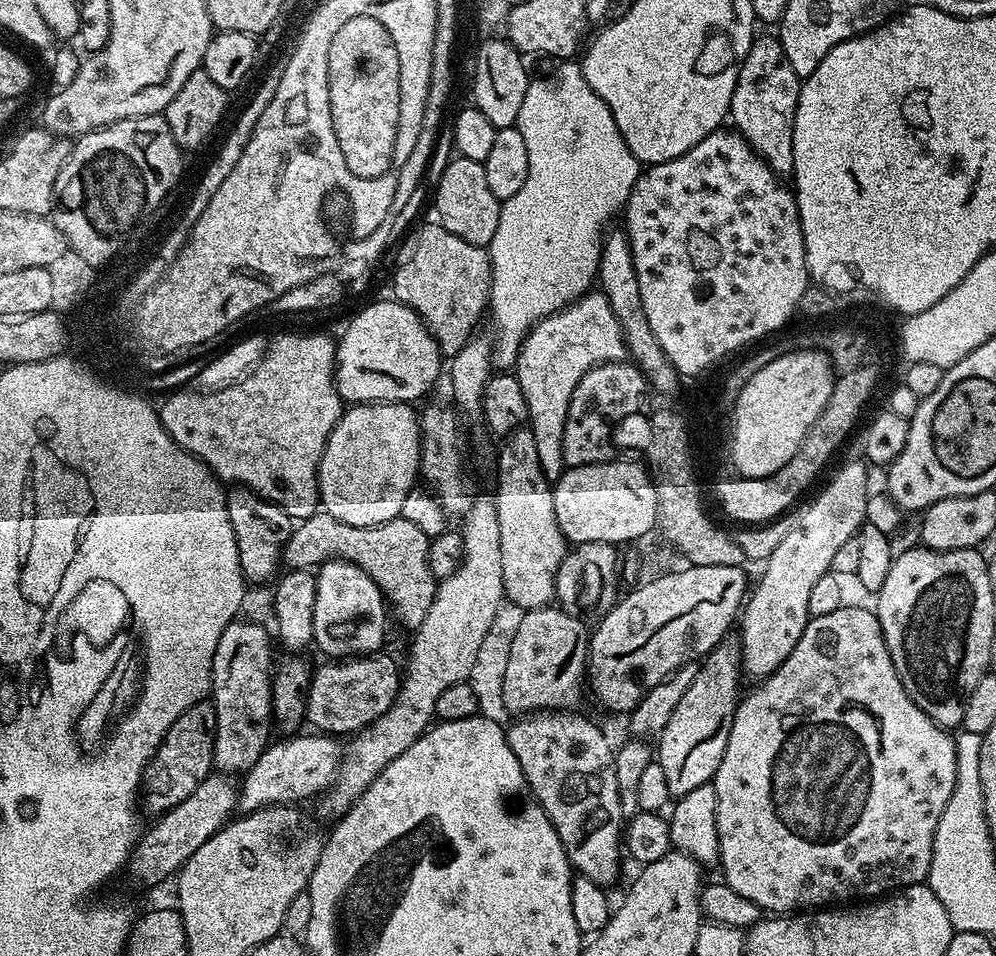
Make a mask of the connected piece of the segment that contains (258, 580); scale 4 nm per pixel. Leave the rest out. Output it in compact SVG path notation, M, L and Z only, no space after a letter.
M243 486L233 487L226 499L230 526L234 526L234 542L238 542L238 562L245 581L249 585L264 584L268 579L271 581L277 575L276 567L281 567L284 544L292 536L292 517L287 516L278 505L263 500L257 492Z

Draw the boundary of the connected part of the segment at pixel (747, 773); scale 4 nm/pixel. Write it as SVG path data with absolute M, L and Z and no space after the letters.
M841 606L834 610L834 614L822 614L813 616L808 621L802 638L798 638L798 646L790 650L790 658L778 666L778 670L763 677L760 684L752 693L745 695L736 705L736 713L730 726L730 738L726 742L726 754L722 754L722 762L718 766L714 783L716 785L716 825L718 826L718 846L720 847L719 867L724 868L723 883L729 884L742 898L750 898L765 913L768 914L792 914L797 910L820 910L825 906L836 906L841 902L856 902L861 898L880 898L885 894L895 893L897 890L909 888L912 884L923 884L928 879L932 851L934 850L934 834L938 830L938 818L942 818L942 810L946 810L946 802L950 802L950 794L954 794L954 778L956 777L956 741L951 731L945 730L939 724L935 724L929 716L922 711L906 694L898 674L894 670L894 662L890 658L890 650L886 650L886 642L882 634L882 626L878 622L875 611L868 608L848 608Z

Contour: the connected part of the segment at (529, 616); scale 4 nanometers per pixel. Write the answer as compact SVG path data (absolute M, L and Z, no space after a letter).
M560 606L533 608L525 611L521 624L510 642L510 658L506 662L506 678L502 678L502 702L510 714L527 714L545 710L572 710L580 695L586 692L589 629L584 629L579 615L564 612Z

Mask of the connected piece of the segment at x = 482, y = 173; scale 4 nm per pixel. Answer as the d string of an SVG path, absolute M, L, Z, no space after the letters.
M457 155L440 172L440 181L436 184L436 216L435 219L450 234L458 234L471 244L487 246L494 238L494 230L498 230L498 218L502 201L494 198L490 186L486 183L486 170L479 160L471 160Z

